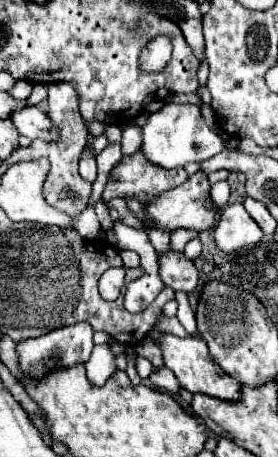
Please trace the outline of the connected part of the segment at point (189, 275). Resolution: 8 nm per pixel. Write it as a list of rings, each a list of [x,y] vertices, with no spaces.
[[[165,253],[159,255],[159,275],[165,285],[169,285],[173,291],[181,293],[193,293],[199,285],[199,269],[193,261],[185,259],[183,253]]]

